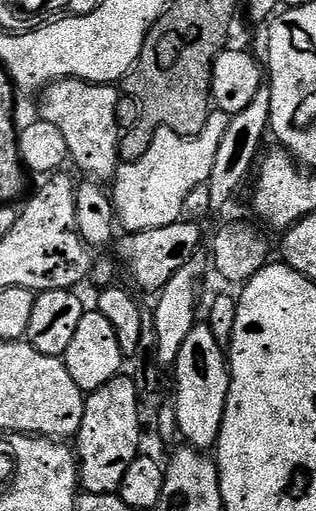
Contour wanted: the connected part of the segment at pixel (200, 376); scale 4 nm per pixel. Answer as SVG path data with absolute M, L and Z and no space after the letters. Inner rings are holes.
M197 325L190 329L186 342L176 354L174 372L176 371L176 430L179 438L189 447L205 453L215 448L220 430L222 417L226 409L228 396L228 381L230 372L225 348L214 341L214 333L207 325Z

